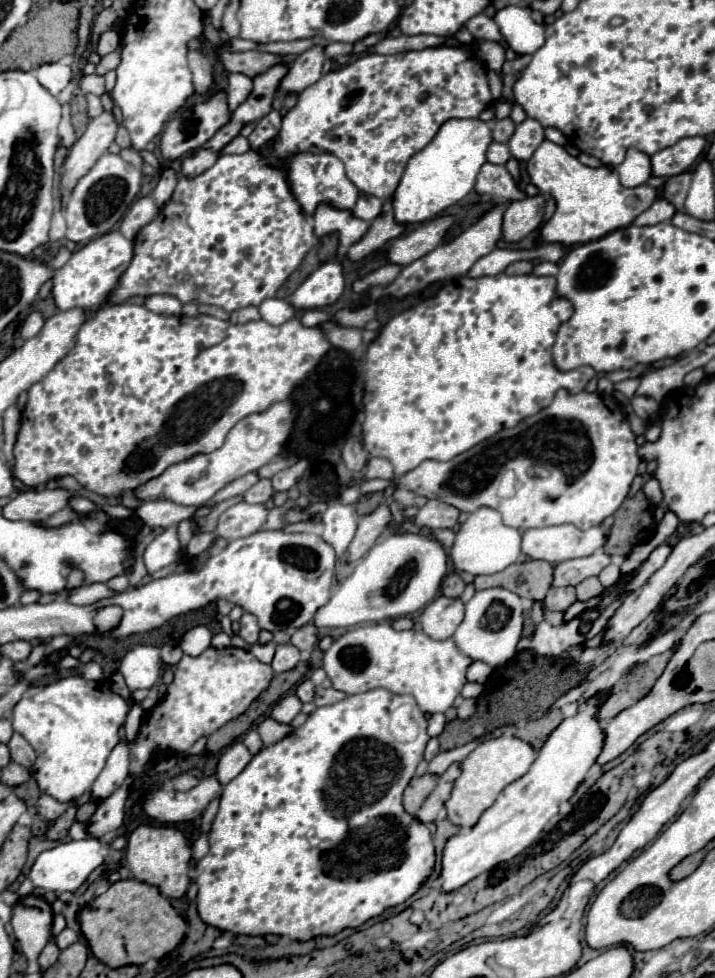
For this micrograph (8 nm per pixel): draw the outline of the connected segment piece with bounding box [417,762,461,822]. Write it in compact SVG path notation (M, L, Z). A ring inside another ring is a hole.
M451 764L441 776L439 776L439 784L437 788L429 794L429 798L425 800L421 812L417 812L417 818L423 820L423 822L433 822L437 820L443 804L447 802L447 798L451 796L451 790L453 790L453 782L459 778L461 770L459 770L459 764Z

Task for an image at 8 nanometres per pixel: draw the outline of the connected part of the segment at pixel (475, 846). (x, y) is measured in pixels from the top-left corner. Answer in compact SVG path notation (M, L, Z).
M599 692L593 698L579 702L577 714L565 718L547 738L539 750L529 772L509 784L495 804L483 812L473 828L465 828L447 840L443 850L443 890L451 892L473 880L475 876L491 870L499 862L519 856L537 836L545 824L559 812L561 802L569 800L577 786L583 782L589 768L595 764L603 750L605 732L599 726L599 710L609 692Z

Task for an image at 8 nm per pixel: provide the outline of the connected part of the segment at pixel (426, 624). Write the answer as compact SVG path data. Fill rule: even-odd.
M447 596L435 598L419 614L423 632L433 640L451 638L461 620L463 620L463 602L459 598L447 598Z

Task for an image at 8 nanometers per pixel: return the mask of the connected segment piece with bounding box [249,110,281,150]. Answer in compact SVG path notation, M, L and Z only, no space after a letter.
M271 110L267 116L263 116L263 118L257 122L255 130L249 134L251 146L253 146L255 150L263 150L263 144L265 144L267 140L271 140L271 138L279 132L279 128L281 128L281 114L279 114L277 110Z

